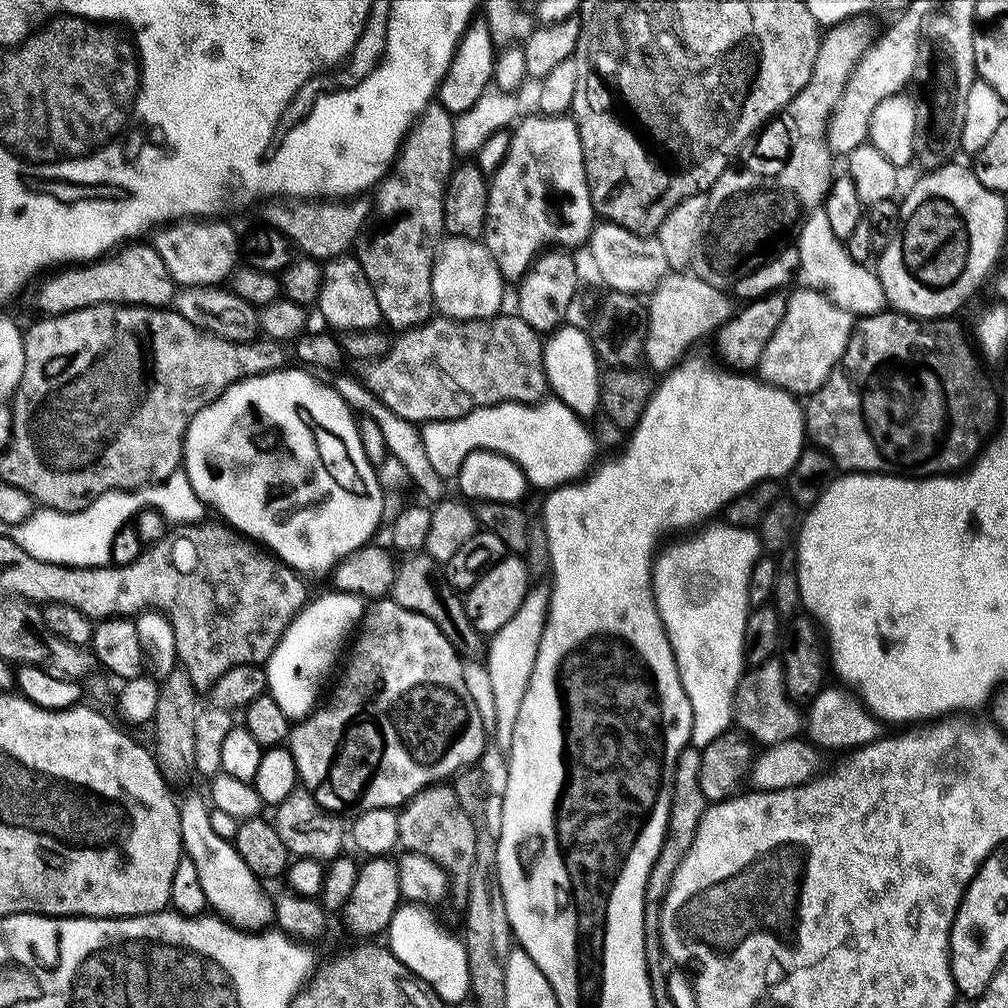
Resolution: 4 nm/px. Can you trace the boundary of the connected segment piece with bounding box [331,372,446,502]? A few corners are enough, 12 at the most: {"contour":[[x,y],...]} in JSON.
{"contour":[[339,373],[332,388],[366,412],[413,484],[431,502],[446,480],[432,468],[421,429],[394,414],[361,379]]}

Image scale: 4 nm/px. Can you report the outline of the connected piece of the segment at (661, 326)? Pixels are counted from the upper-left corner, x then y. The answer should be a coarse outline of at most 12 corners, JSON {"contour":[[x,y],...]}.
{"contour":[[669,271],[646,300],[643,363],[671,372],[732,317],[725,289]]}

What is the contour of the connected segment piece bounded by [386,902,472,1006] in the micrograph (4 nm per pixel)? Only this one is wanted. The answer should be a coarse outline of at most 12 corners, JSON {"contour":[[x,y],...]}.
{"contour":[[401,903],[386,944],[449,1006],[472,990],[464,941]]}

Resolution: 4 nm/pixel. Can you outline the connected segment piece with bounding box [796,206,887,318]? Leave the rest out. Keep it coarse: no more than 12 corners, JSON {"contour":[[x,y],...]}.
{"contour":[[822,206],[796,239],[799,275],[856,318],[885,311],[881,280],[850,257]]}

